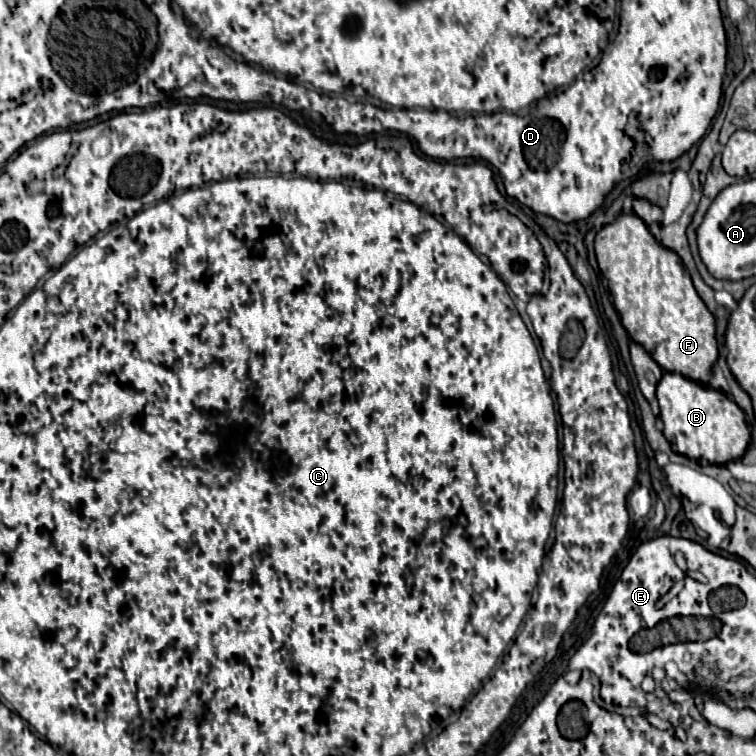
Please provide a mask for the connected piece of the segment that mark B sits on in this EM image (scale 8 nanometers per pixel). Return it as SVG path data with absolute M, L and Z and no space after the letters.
M665 372L657 386L657 400L661 408L661 420L667 430L665 438L677 454L683 454L691 460L707 460L709 464L725 466L727 462L741 460L751 446L751 432L745 422L743 410L735 406L731 396L697 384L681 374Z

